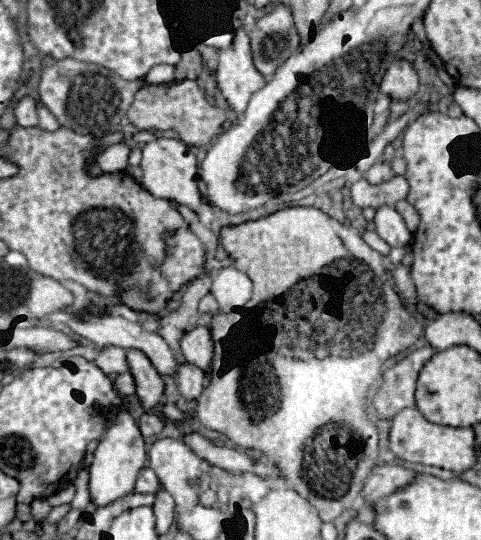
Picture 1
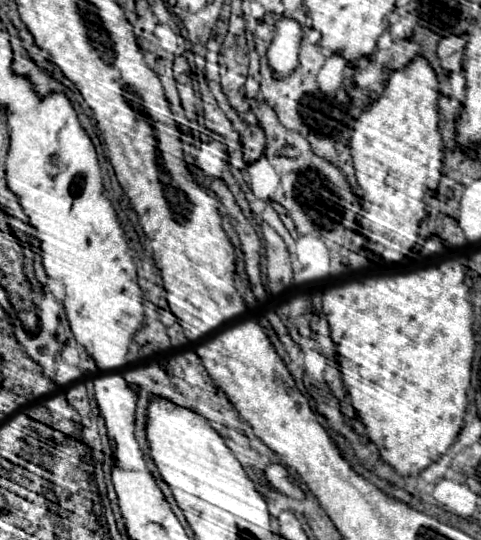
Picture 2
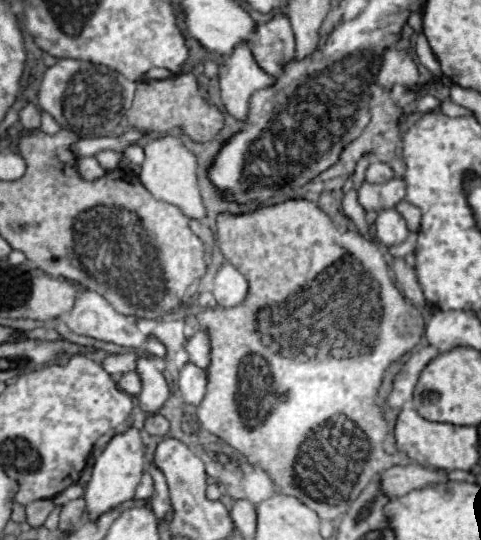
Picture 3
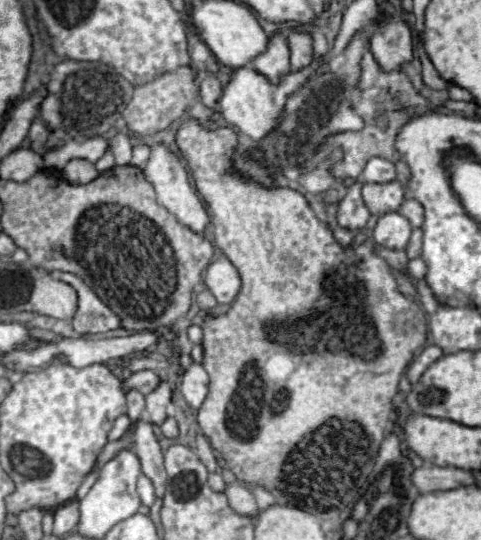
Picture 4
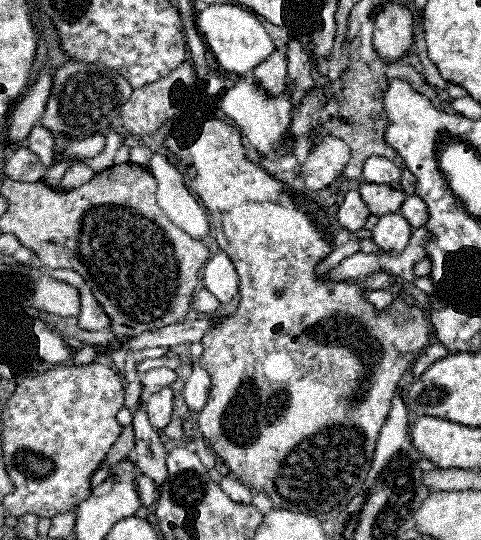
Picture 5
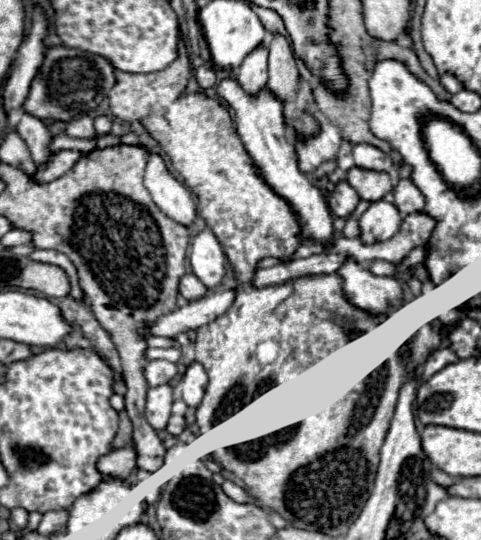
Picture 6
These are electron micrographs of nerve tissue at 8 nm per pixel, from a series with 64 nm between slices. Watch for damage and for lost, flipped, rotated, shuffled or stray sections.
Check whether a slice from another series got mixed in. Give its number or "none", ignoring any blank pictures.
2

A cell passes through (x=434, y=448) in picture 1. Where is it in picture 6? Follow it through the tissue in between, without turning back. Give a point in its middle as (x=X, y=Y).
(x=460, y=454)

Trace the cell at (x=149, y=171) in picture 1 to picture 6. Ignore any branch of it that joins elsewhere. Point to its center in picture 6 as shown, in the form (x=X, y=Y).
(x=175, y=201)

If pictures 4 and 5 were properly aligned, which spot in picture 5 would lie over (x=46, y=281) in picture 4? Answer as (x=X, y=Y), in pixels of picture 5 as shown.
(x=46, y=281)

